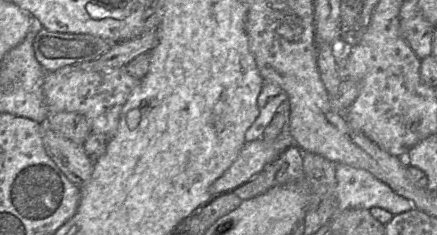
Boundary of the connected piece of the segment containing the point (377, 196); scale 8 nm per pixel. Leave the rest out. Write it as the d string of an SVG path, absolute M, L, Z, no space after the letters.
M336 164L337 212L353 208L383 208L393 215L417 209L415 204L364 169Z

